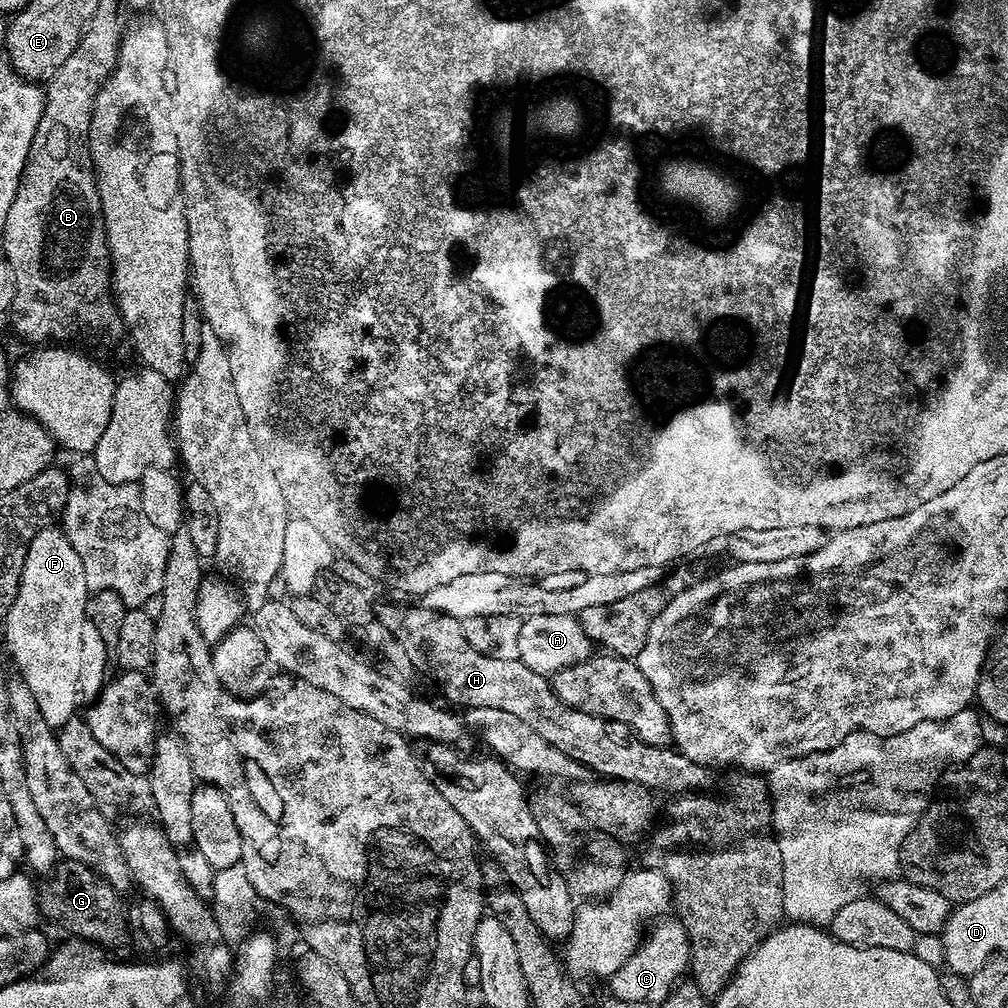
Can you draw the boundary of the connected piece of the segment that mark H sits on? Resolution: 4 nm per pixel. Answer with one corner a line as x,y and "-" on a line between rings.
380,604
375,605
375,619
385,628
394,634
398,646
406,650
406,658
413,669
425,672
432,680
440,683
440,688
444,691
444,696
448,700
453,700
456,704
461,704
461,709
467,710
474,707
490,707
491,709
506,710
513,713
515,717
522,718
528,722
538,734
553,744
562,753
578,763
583,764
585,769
592,768
597,777
610,780
625,780
626,782
638,782
642,786
664,792
668,794
683,794
686,792
703,793
704,788
711,782
713,773
705,764
690,762
675,747
650,746
642,742
635,736
631,728
617,720
604,720
601,716
586,714
577,708
567,708
558,698
558,694
553,690
549,677
538,674
530,670
517,660
499,660
498,658
486,657
474,650
467,642
467,635
463,632
461,621
455,620
452,616
447,616
441,612
435,612
423,606
417,608
403,608
400,604

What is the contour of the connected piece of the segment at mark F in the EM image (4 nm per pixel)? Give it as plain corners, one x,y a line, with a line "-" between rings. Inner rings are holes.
56,526
41,528
28,547
18,594
2,622
2,628
8,652
20,671
17,672
19,679
30,686
30,694
34,694
34,702
38,702
42,718
46,718
53,730
59,730
63,724
74,719
79,708
87,709
106,683
104,671
108,668
108,660
110,664
110,652
105,648
94,622
90,622
88,617
89,595
82,558
78,558
78,550
74,550
67,534

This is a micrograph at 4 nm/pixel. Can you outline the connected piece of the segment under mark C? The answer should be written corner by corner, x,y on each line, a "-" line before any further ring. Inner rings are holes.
657,919
651,929
653,932
649,931
641,939
640,945
636,947
631,958
624,963
622,970
618,970
611,976
611,995
615,999
625,1000
634,1006
640,1006
640,1004
659,1006
683,977
680,975
683,972
685,975
689,971
692,963
692,942
688,939
688,931
679,919
668,919

